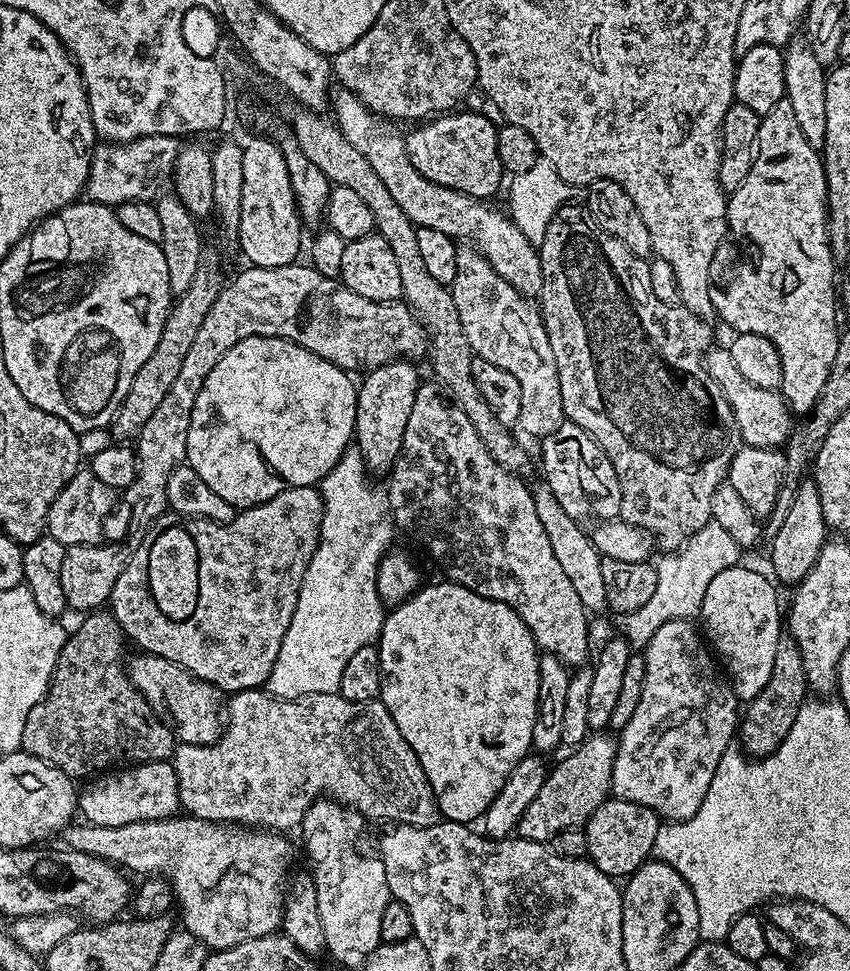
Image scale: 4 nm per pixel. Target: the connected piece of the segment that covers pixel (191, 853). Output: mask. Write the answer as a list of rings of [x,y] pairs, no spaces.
[[[180,814],[175,818],[164,820],[130,822],[129,825],[120,826],[102,826],[87,822],[76,822],[65,828],[62,833],[62,839],[68,843],[65,845],[67,845],[71,851],[85,852],[91,856],[96,856],[100,860],[106,860],[109,864],[123,866],[129,873],[144,872],[142,874],[155,874],[157,877],[166,879],[171,885],[171,891],[174,893],[175,899],[178,901],[178,908],[180,906],[181,910],[188,915],[188,921],[182,924],[183,931],[194,934],[194,938],[198,938],[202,941],[209,950],[233,948],[242,942],[246,942],[250,938],[271,936],[283,925],[284,902],[286,899],[286,888],[284,892],[284,875],[288,872],[288,859],[292,856],[291,850],[288,849],[288,840],[284,836],[287,835],[277,834],[272,830],[249,830],[244,826],[225,826],[220,822],[200,820],[196,816],[187,814]]]

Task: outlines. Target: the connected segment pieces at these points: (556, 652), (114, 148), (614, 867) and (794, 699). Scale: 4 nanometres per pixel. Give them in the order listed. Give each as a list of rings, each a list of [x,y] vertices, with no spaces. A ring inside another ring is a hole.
[[[421,383],[416,389],[414,410],[410,410],[410,418],[406,422],[406,434],[402,442],[402,450],[390,473],[392,481],[386,484],[388,506],[395,523],[399,527],[401,524],[404,528],[413,528],[418,535],[424,536],[425,542],[428,543],[429,554],[448,571],[447,579],[451,583],[466,586],[470,590],[474,590],[474,594],[482,594],[491,600],[506,602],[506,606],[514,609],[522,618],[522,622],[526,622],[526,626],[532,631],[532,637],[536,639],[537,649],[554,656],[559,656],[569,666],[587,665],[590,660],[590,654],[588,658],[588,619],[590,619],[590,613],[588,609],[582,606],[582,598],[578,598],[570,578],[566,578],[562,566],[558,563],[558,558],[554,558],[554,550],[550,546],[550,538],[546,538],[546,530],[542,530],[542,521],[538,518],[538,510],[534,510],[533,489],[531,487],[527,488],[519,480],[521,477],[517,473],[503,468],[489,454],[482,442],[482,438],[478,438],[478,430],[474,430],[470,418],[466,418],[464,411],[449,399],[435,383],[432,384]]]
[[[147,136],[131,140],[125,144],[97,143],[96,147],[92,149],[92,164],[88,167],[87,199],[109,206],[115,206],[122,202],[134,202],[135,200],[155,201],[161,191],[159,188],[164,184],[164,179],[167,176],[169,179],[173,175],[181,147],[181,141],[174,136]]]
[[[607,798],[590,814],[582,828],[588,847],[587,859],[592,861],[595,868],[602,870],[602,874],[613,878],[627,878],[648,863],[661,823],[654,810],[638,806],[638,802]]]
[[[782,638],[778,642],[778,650],[774,654],[774,670],[770,670],[770,682],[762,686],[762,694],[747,701],[748,713],[743,713],[738,724],[738,740],[743,751],[749,757],[768,756],[790,734],[790,726],[794,726],[794,718],[798,718],[798,710],[804,704],[810,689],[806,670],[802,666],[802,654],[796,643],[790,638]]]

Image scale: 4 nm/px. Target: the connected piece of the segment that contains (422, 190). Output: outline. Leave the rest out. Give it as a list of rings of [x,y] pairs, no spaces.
[[[337,91],[334,96],[334,108],[335,104],[336,116],[334,116],[334,120],[341,134],[366,156],[375,173],[386,184],[386,189],[390,190],[391,197],[398,202],[398,206],[405,211],[405,214],[416,226],[430,230],[442,230],[442,234],[451,236],[457,242],[471,242],[480,249],[483,256],[490,262],[490,266],[496,268],[496,273],[506,282],[510,282],[510,286],[514,286],[521,295],[529,298],[539,297],[542,290],[542,266],[537,245],[528,241],[526,234],[522,234],[522,230],[518,230],[518,226],[513,220],[507,215],[502,216],[492,208],[487,208],[489,206],[487,203],[477,200],[474,196],[467,196],[458,190],[450,190],[446,186],[438,186],[434,182],[430,182],[430,178],[422,178],[422,174],[418,174],[418,170],[414,170],[414,166],[410,166],[410,158],[406,154],[404,145],[404,136],[400,134],[392,136],[392,128],[388,125],[391,123],[369,110],[352,92]]]

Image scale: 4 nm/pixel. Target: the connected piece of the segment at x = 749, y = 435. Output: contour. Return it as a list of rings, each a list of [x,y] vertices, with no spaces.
[[[714,346],[705,355],[705,368],[712,378],[718,382],[732,412],[735,414],[739,439],[751,448],[781,447],[791,433],[791,409],[784,400],[783,393],[775,389],[754,386],[747,381],[735,365],[731,351]]]

